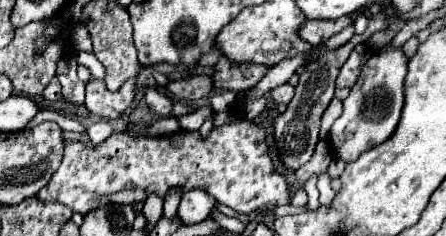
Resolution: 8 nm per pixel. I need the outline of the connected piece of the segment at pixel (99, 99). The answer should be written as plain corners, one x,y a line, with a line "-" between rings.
128,80
120,92
110,92
104,82
88,82
86,84
86,100
84,106
102,118
118,118
134,98
136,80

